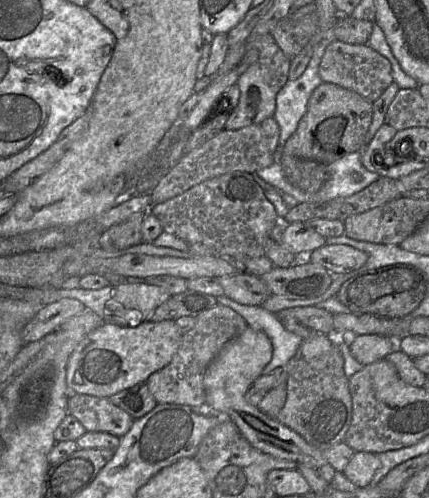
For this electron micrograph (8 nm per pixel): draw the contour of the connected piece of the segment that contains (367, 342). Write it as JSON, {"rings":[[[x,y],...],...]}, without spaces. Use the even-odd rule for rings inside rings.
{"rings":[[[370,334],[370,335],[357,335],[355,338],[350,338],[349,349],[352,356],[363,366],[371,364],[375,361],[385,358],[391,352],[396,349],[395,339],[401,338],[390,338],[386,336]]]}

